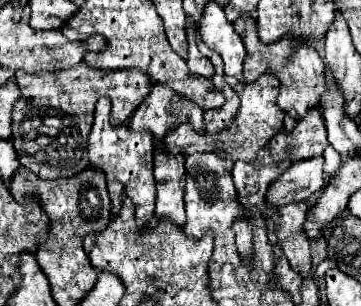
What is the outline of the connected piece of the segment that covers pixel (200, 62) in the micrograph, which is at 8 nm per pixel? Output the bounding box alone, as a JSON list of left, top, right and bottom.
[187,17,215,79]

